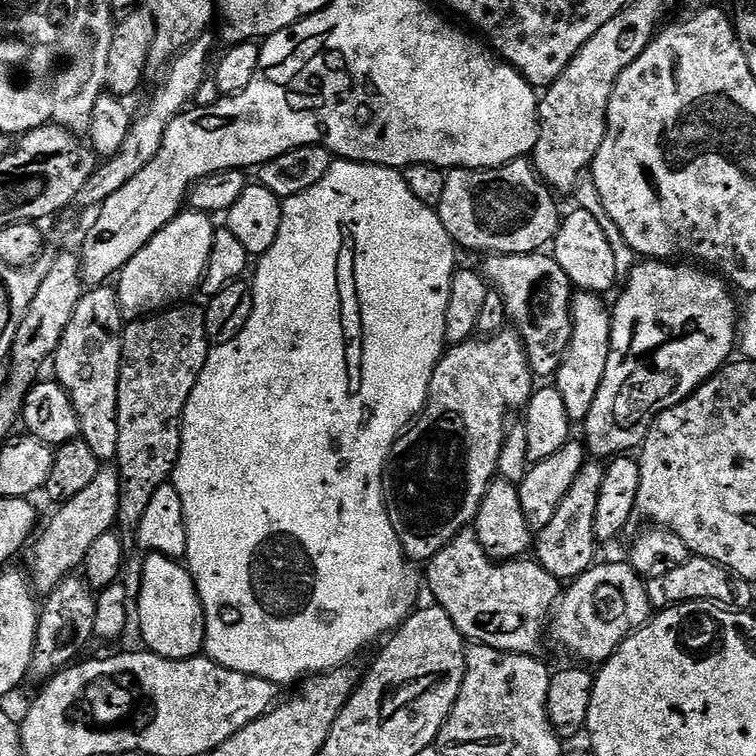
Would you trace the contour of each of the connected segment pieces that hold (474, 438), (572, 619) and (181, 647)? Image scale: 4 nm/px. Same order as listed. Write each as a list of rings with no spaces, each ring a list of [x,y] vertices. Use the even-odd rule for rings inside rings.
[[[515,330],[467,340],[465,344],[449,347],[441,356],[430,382],[428,403],[424,405],[423,413],[404,429],[388,456],[388,517],[409,561],[432,560],[438,550],[461,535],[467,524],[469,527],[475,521],[482,498],[486,498],[486,490],[498,476],[498,454],[502,454],[506,429],[510,424],[508,415],[515,408],[523,409],[533,391],[534,377],[528,365],[528,355],[520,333]]]
[[[597,562],[561,591],[547,621],[546,632],[558,647],[577,652],[582,659],[593,660],[593,665],[599,666],[611,658],[630,633],[647,624],[653,615],[647,583],[632,569],[631,563]]]
[[[149,553],[138,594],[138,622],[145,647],[168,660],[188,660],[203,651],[205,612],[192,574],[173,557]]]

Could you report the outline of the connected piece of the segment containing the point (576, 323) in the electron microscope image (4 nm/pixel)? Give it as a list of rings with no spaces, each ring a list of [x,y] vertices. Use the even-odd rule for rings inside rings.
[[[577,291],[572,298],[572,337],[568,352],[560,363],[554,377],[554,386],[562,394],[566,414],[573,422],[583,422],[598,398],[598,386],[606,374],[606,362],[610,354],[612,337],[612,314],[609,305],[604,305],[605,297],[595,292]]]

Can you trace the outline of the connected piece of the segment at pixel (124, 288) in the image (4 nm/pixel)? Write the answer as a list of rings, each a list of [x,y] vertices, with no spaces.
[[[181,211],[180,215],[174,217],[161,232],[154,234],[154,238],[150,238],[150,242],[146,246],[142,246],[142,250],[138,250],[138,254],[134,254],[134,258],[130,258],[130,262],[118,274],[120,284],[118,283],[116,288],[116,296],[120,300],[120,306],[129,317],[139,318],[179,305],[191,297],[188,295],[195,288],[197,291],[201,287],[204,271],[210,258],[212,239],[216,233],[212,220],[211,215],[202,212]]]

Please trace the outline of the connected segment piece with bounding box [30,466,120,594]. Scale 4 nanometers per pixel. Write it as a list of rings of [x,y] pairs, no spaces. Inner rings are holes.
[[[101,466],[90,486],[86,490],[81,490],[74,498],[61,503],[56,513],[52,516],[52,521],[44,528],[44,533],[35,537],[31,545],[32,550],[32,572],[30,580],[35,591],[40,594],[47,594],[62,582],[62,578],[73,575],[83,565],[86,554],[90,546],[94,546],[97,538],[102,538],[102,534],[113,531],[117,527],[118,506],[120,505],[120,469],[116,466]]]

